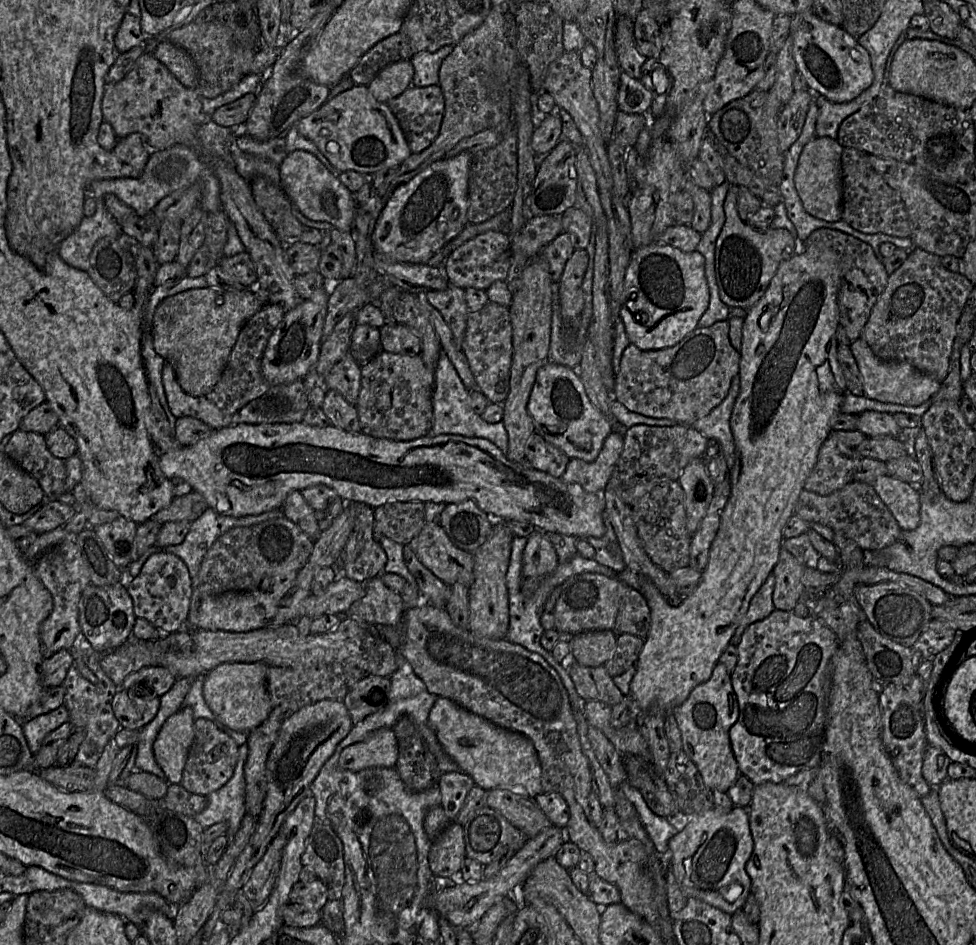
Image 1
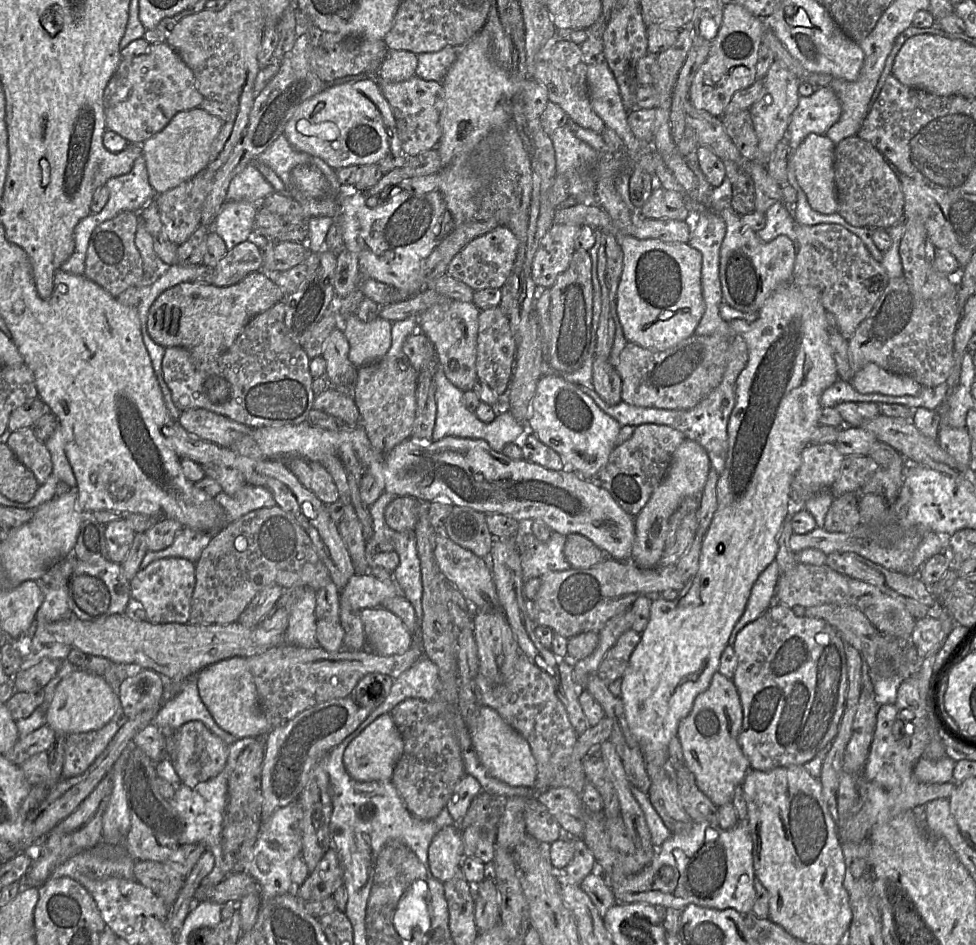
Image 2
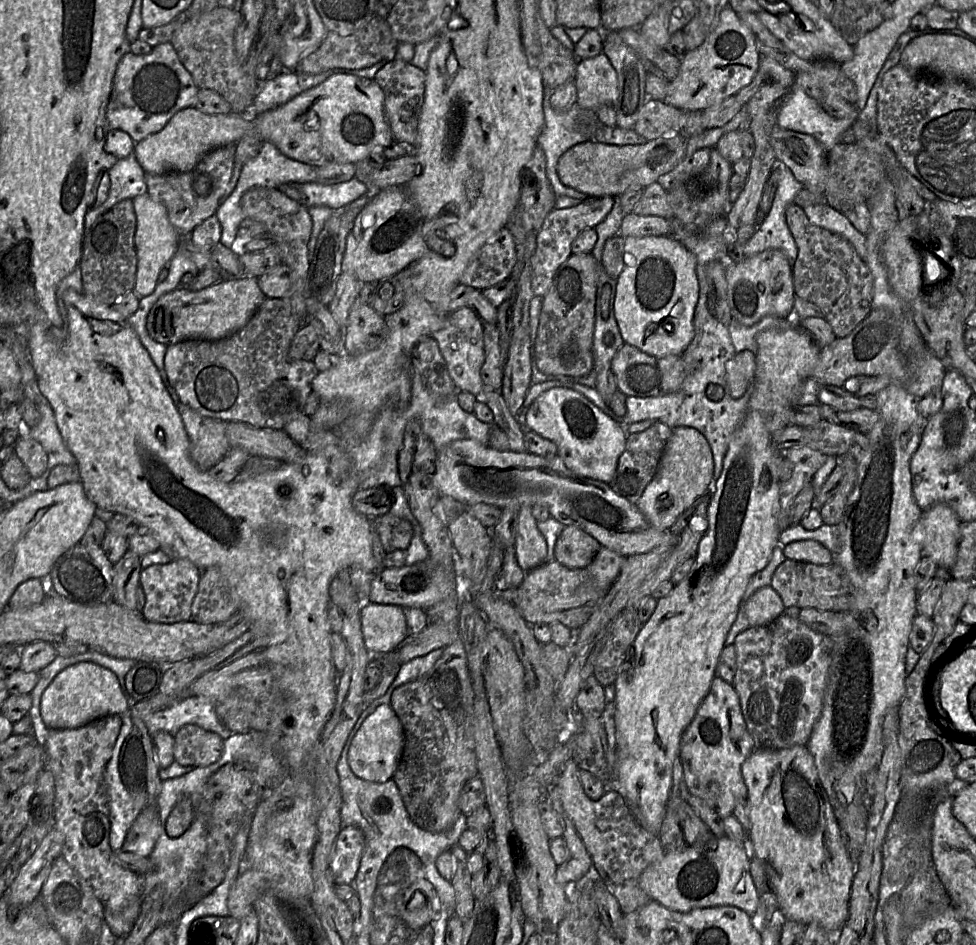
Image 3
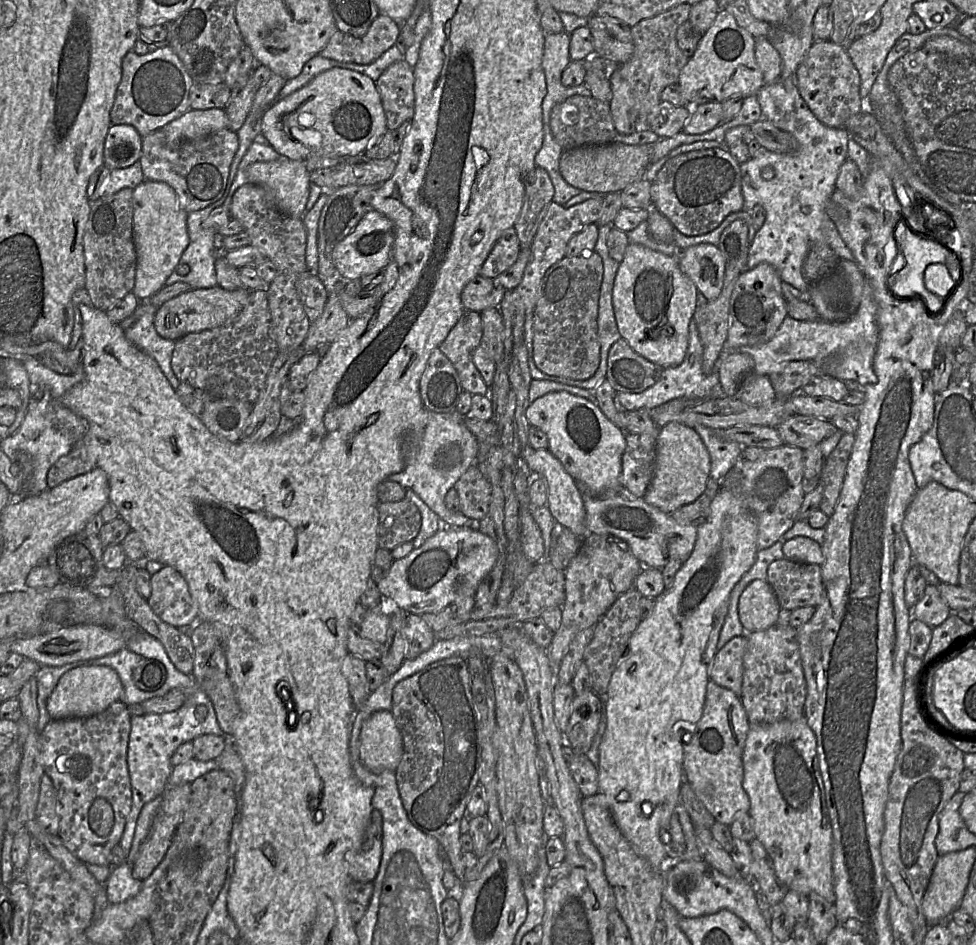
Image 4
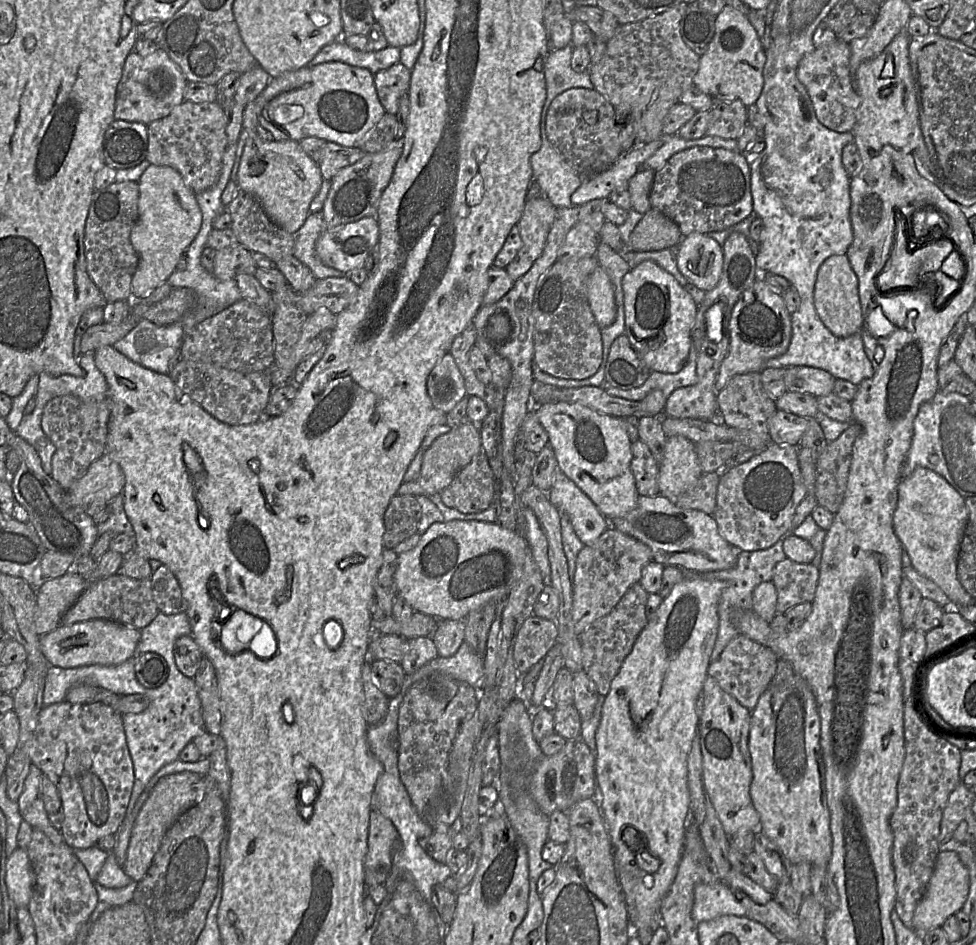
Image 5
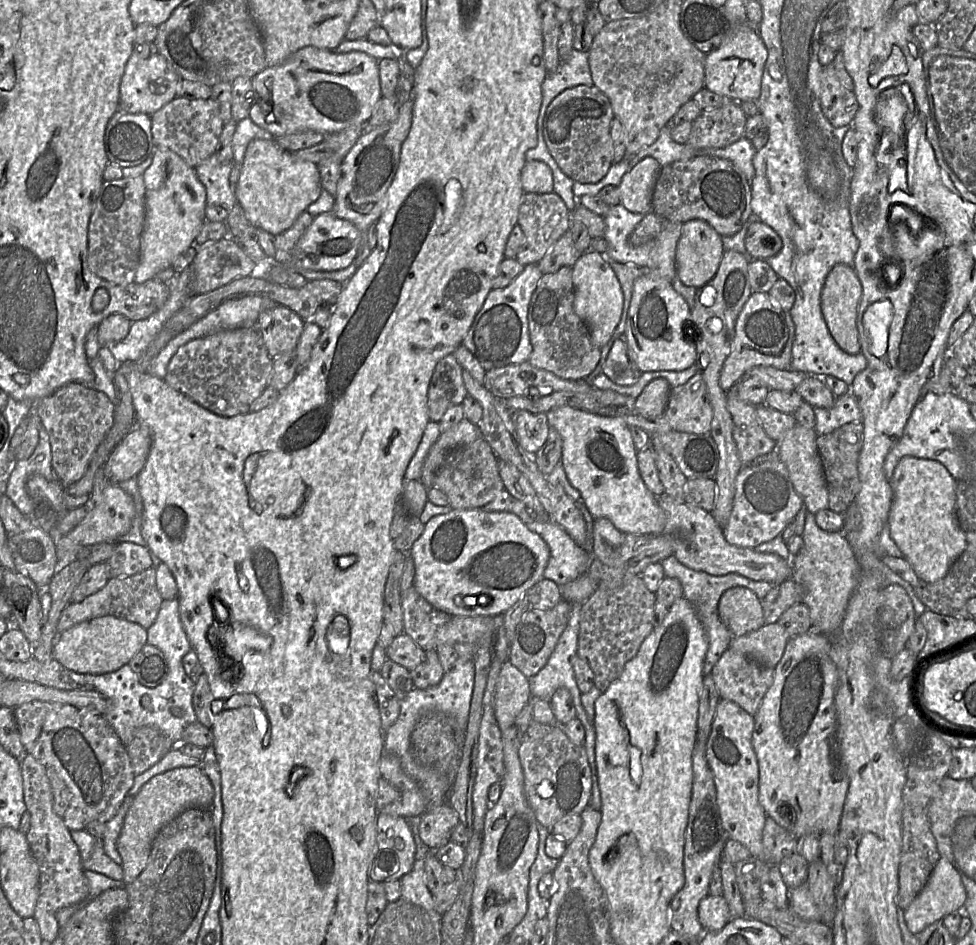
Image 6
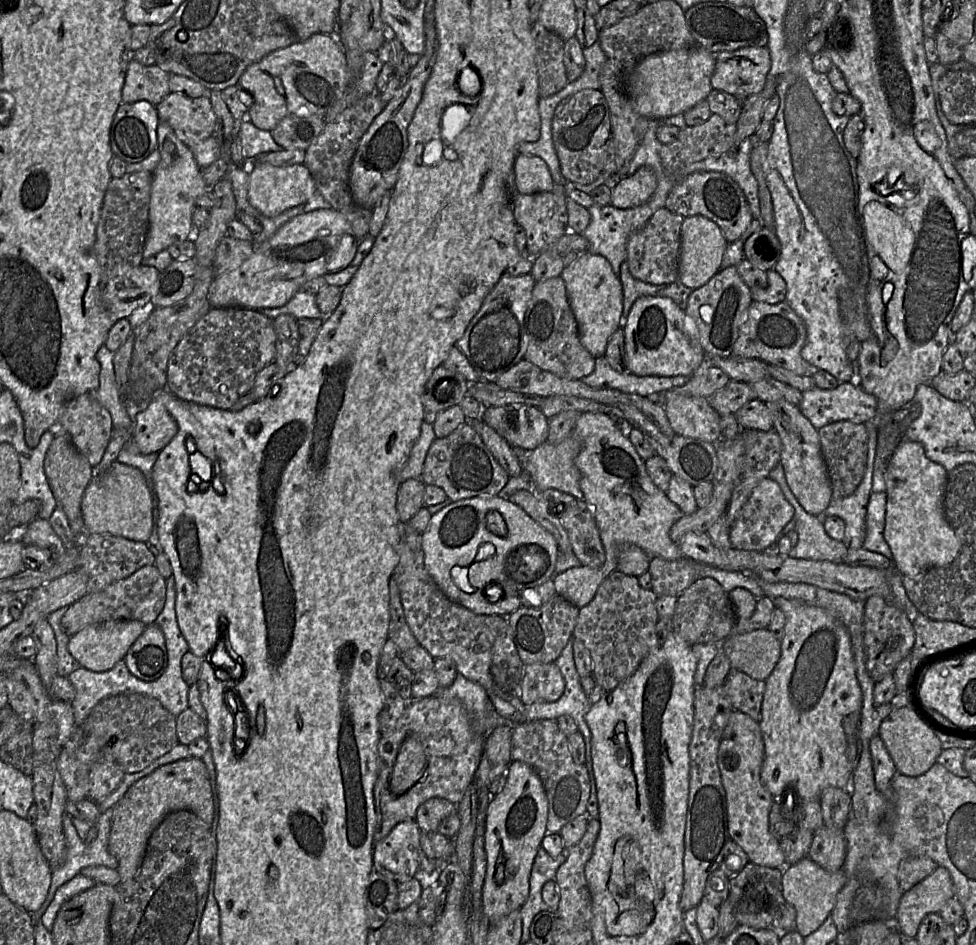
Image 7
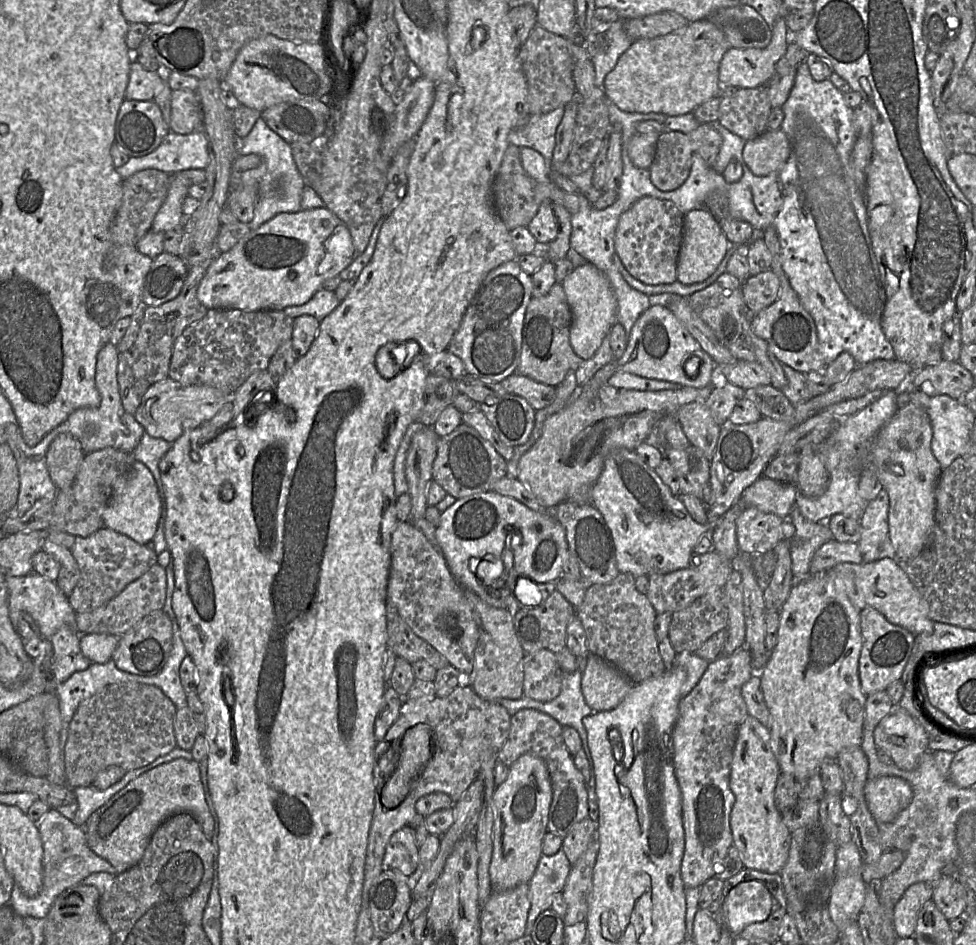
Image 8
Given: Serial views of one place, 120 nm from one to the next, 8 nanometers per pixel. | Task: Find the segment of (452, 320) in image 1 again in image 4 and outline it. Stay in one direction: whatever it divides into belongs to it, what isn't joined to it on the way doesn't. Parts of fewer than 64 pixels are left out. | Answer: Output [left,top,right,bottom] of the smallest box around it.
[438,310,488,396]

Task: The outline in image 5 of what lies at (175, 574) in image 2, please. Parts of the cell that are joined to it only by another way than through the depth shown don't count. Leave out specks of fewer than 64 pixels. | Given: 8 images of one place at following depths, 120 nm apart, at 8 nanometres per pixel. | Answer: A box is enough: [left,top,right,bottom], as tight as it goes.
[152,565,187,615]

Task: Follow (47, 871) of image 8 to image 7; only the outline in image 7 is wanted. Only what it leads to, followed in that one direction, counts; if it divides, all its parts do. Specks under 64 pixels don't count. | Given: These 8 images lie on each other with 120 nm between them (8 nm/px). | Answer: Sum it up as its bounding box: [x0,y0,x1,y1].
[30,807,118,922]

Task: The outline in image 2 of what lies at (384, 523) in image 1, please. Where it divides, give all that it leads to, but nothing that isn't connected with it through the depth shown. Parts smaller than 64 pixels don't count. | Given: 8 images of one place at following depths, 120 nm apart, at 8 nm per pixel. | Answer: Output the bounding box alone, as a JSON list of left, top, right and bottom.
[384,496,419,532]

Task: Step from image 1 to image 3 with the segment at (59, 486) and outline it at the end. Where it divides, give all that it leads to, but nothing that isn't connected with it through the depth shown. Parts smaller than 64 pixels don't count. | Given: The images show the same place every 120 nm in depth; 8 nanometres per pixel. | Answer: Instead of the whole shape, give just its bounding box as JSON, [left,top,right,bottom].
[13,424,48,478]

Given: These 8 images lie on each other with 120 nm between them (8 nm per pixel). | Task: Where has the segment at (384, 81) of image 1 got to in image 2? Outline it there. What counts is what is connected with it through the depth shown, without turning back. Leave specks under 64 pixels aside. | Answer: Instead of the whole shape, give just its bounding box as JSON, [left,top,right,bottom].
[379,51,417,82]

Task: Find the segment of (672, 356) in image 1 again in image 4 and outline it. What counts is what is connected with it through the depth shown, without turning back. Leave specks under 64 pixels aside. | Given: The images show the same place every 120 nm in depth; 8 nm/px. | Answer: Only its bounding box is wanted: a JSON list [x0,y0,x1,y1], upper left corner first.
[606,337,663,393]

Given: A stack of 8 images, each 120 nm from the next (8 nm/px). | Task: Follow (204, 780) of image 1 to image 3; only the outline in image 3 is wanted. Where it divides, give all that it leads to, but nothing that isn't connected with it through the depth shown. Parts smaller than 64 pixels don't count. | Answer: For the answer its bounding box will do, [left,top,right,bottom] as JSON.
[174,724,224,768]

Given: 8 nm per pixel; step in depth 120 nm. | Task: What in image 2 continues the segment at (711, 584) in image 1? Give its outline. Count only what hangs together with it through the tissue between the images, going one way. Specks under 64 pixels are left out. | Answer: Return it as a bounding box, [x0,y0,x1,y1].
[620,281,839,765]

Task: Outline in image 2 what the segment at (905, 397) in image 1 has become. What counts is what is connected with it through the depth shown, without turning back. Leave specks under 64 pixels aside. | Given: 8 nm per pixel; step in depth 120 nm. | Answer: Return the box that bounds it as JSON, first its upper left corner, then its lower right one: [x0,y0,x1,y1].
[850,363,923,396]

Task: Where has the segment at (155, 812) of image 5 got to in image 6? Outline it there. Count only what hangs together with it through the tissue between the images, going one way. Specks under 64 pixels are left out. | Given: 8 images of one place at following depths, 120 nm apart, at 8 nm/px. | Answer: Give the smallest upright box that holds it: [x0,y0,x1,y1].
[117,767,214,882]

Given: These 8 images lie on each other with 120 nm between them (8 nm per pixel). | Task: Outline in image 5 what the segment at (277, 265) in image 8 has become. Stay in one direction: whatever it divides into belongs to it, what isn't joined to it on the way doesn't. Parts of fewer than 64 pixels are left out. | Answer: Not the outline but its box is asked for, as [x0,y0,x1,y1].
[316,217,379,273]

